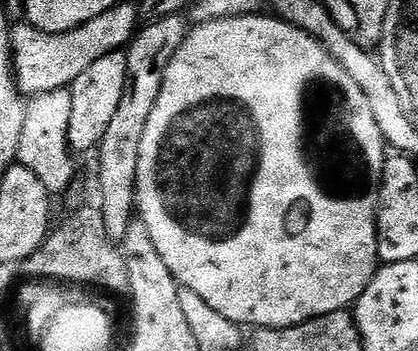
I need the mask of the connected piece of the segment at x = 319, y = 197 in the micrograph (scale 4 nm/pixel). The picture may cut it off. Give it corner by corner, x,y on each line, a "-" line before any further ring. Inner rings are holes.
246,16
238,20
214,20
189,29
188,39
178,48
166,76
158,104
150,112
142,148
138,148
138,176
136,177
136,204
139,221
146,224
154,248
166,260
166,268
185,290
198,292
214,312
226,316
241,328
290,328
330,312
348,310
366,292
380,262
376,239
376,209
380,207
380,185
384,175
386,143
382,128
374,118
366,92
350,80
338,60
317,38
312,38
296,26
275,16

